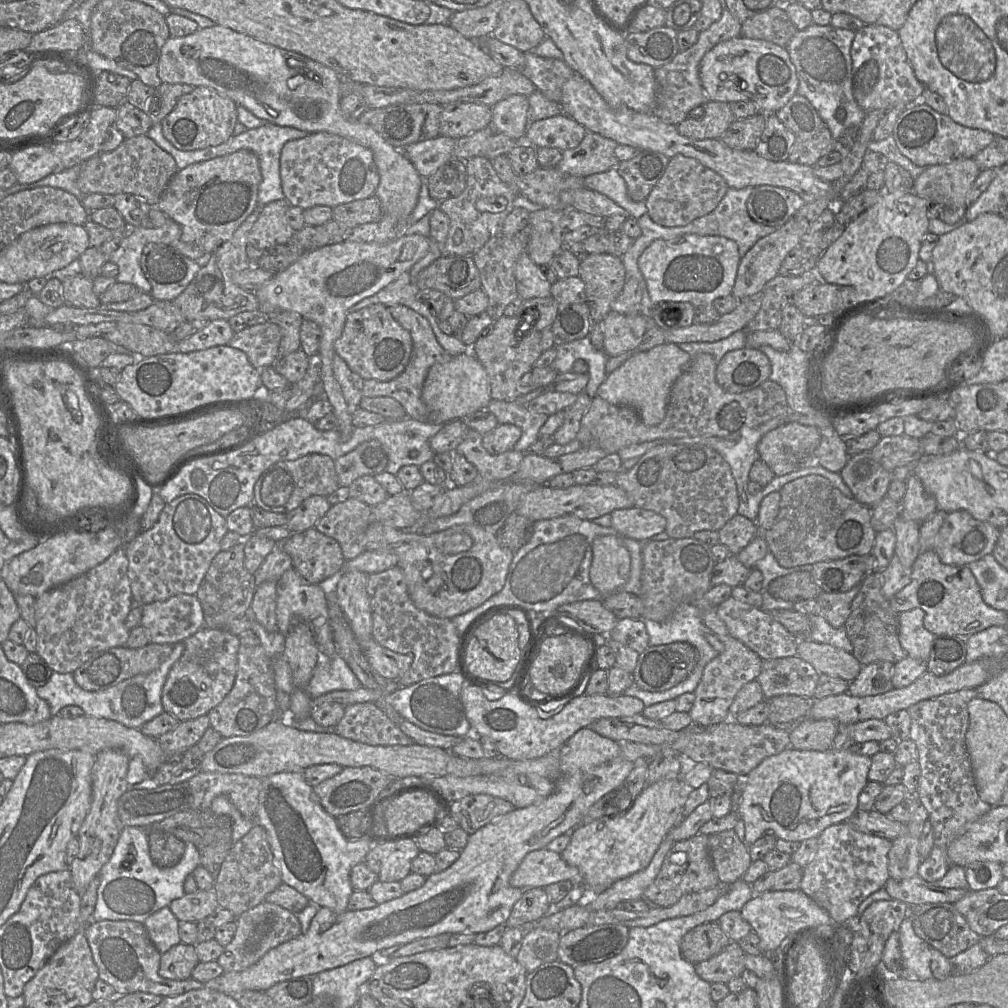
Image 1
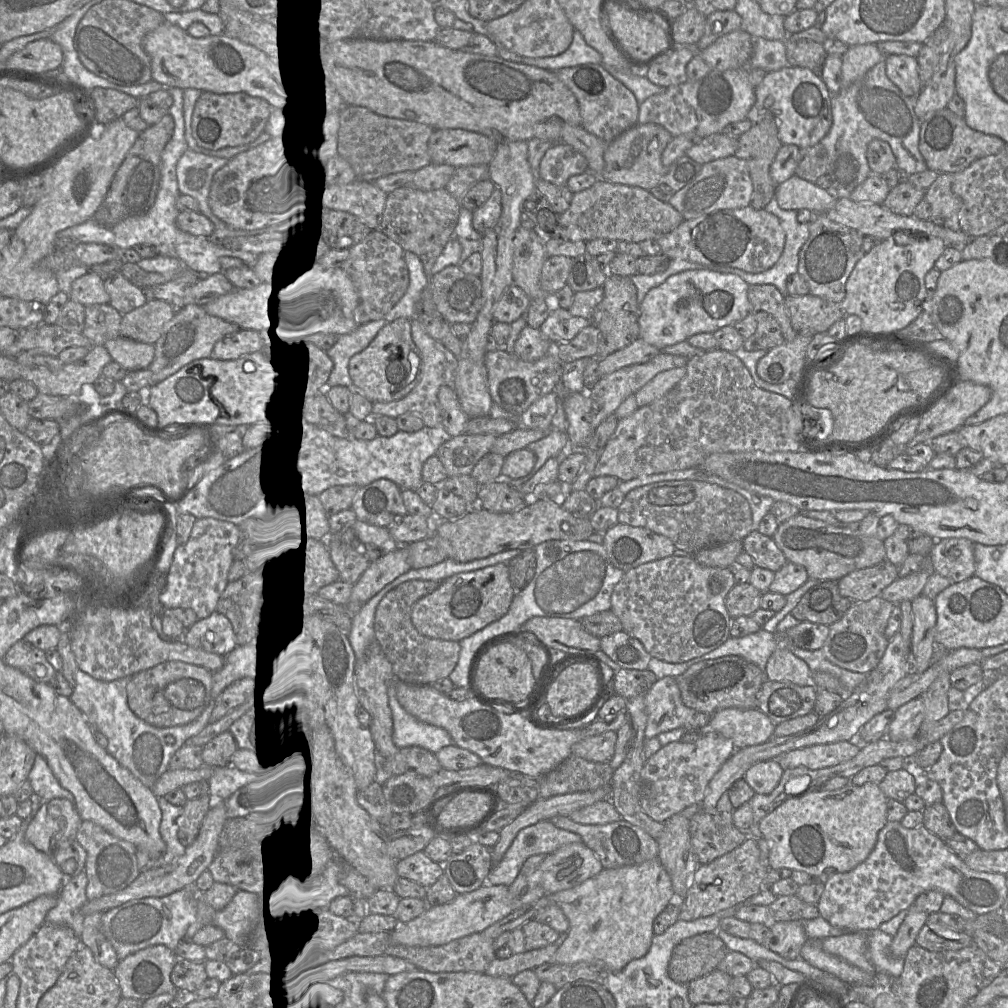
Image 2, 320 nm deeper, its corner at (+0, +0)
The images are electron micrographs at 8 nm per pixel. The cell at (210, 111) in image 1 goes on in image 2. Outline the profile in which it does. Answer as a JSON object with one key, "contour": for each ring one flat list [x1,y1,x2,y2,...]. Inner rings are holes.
{"contour":[[202,92,192,116,192,135,196,143,205,149,219,150,250,143,265,130,271,104,243,92,217,94]]}

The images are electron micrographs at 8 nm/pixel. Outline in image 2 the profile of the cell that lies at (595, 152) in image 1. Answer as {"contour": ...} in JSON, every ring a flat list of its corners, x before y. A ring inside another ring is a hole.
{"contour":[[636,124,608,143,600,178,614,184,640,187,648,191,657,188,667,171,661,155,672,138,672,135,658,124]]}

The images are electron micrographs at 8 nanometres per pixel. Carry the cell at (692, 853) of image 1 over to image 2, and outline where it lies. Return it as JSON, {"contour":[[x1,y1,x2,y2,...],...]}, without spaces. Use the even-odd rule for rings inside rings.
{"contour":[[747,836,745,841,736,849,708,864,699,865,693,883,682,901,679,919,695,920,748,903,764,888,764,878,768,869,767,861,762,859,760,854,756,838]]}

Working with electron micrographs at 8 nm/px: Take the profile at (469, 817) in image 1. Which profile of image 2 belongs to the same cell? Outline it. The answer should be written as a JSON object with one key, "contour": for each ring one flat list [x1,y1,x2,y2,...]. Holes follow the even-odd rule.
{"contour":[[556,816,549,820,556,827,571,831,582,838,582,843,589,847,598,857,604,869,639,865,658,859,657,841,643,829,621,819,604,825,588,825,573,821,569,817]]}

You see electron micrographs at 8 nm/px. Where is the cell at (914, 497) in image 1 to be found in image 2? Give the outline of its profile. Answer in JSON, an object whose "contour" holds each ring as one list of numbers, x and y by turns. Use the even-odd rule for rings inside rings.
{"contour":[[930,566,927,570,921,570,913,574,898,577,888,587,881,596,894,605,899,605,902,601,912,601,917,596,923,594,923,589,931,573,935,572]]}

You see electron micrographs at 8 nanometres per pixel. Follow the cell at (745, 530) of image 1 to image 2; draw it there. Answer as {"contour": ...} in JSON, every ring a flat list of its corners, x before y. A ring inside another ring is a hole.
{"contour":[[752,530,742,543,744,551,752,557,755,566,776,572,788,562,772,537,765,536,758,530]]}

